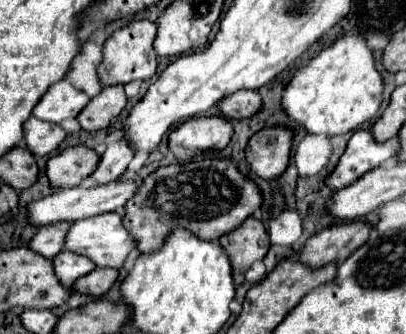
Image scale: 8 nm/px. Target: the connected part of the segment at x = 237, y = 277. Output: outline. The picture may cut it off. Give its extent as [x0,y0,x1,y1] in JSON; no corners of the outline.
[219,216,269,284]

